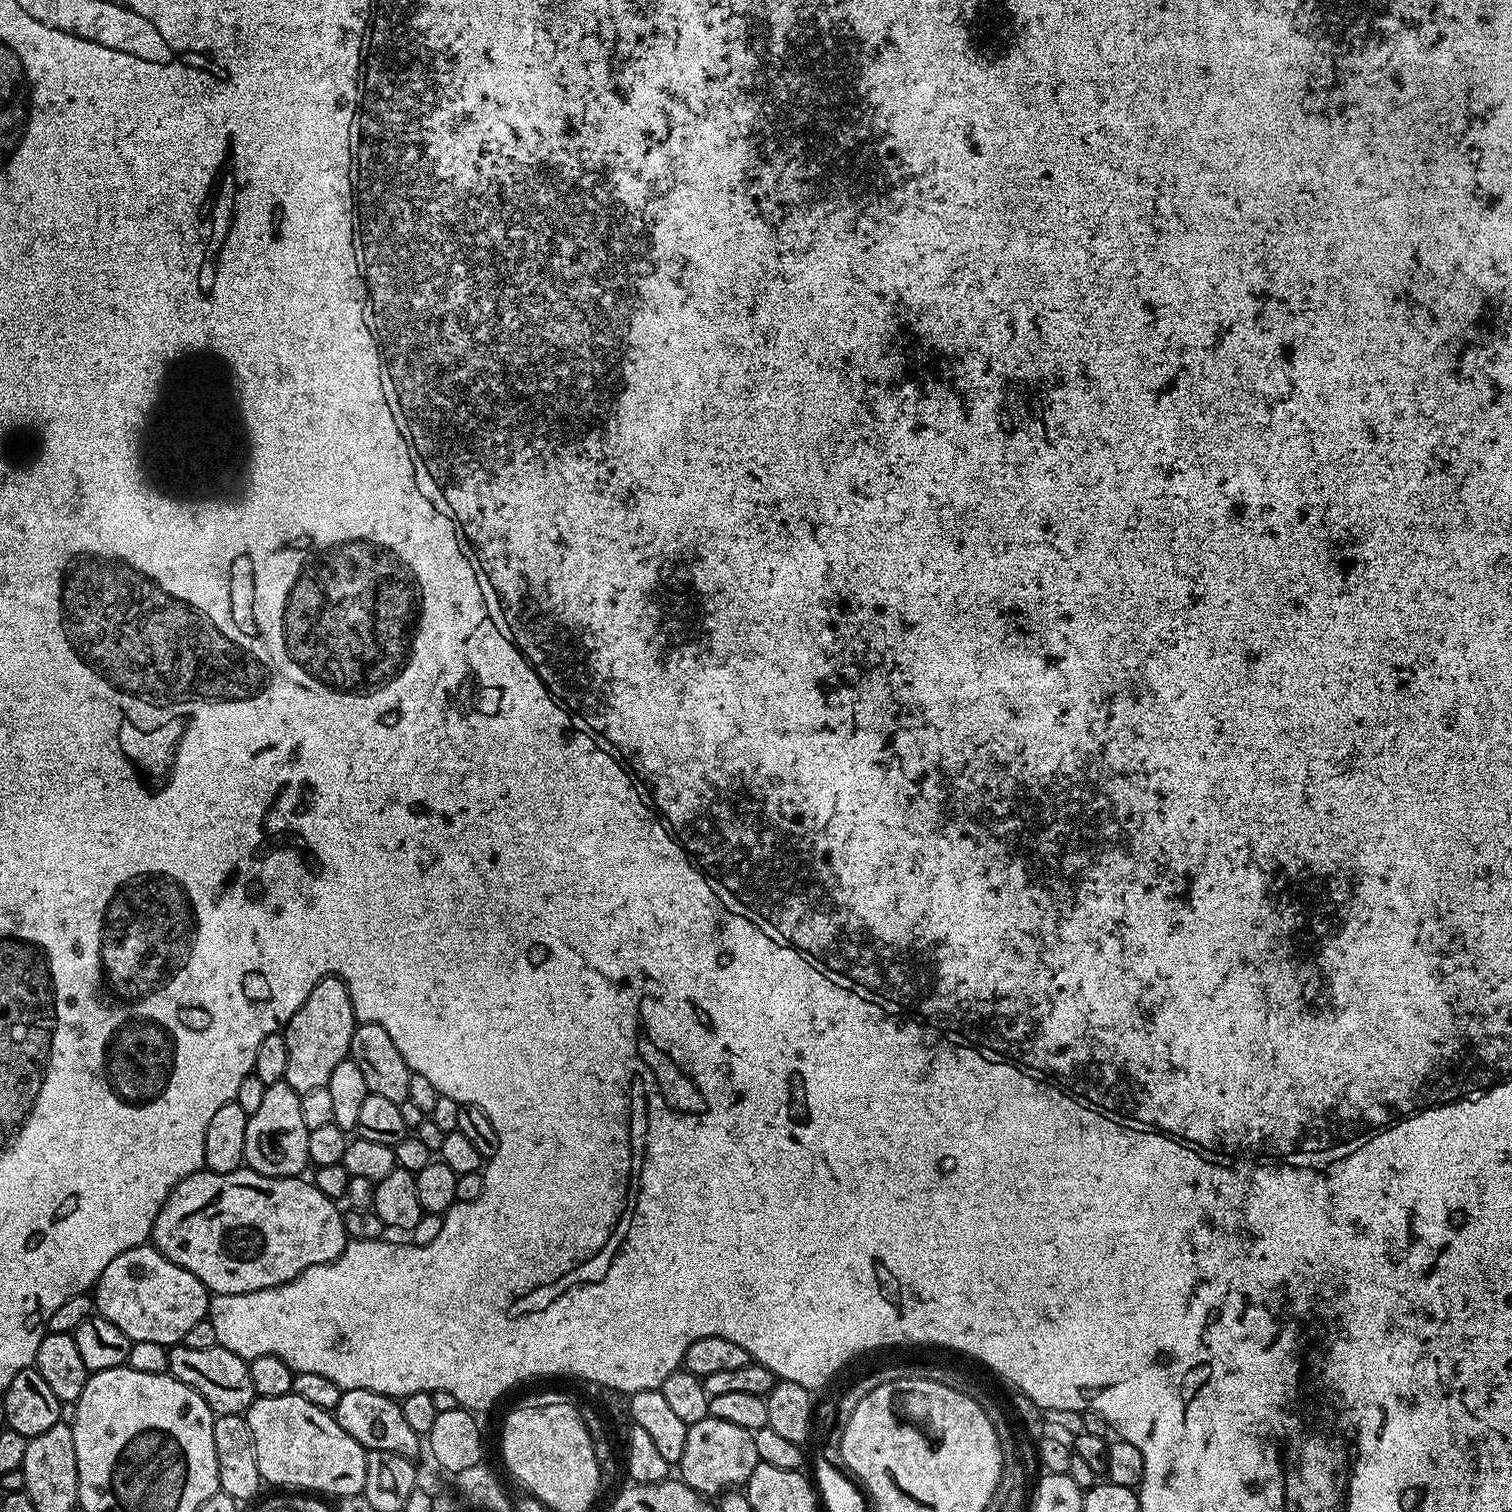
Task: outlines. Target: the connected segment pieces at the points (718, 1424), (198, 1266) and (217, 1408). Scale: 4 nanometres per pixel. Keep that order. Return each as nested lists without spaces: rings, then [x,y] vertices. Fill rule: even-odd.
[[[708,1416],[702,1422],[688,1425],[686,1450],[682,1450],[678,1476],[701,1496],[716,1498],[737,1486],[747,1485],[750,1474],[759,1463],[758,1450],[754,1450],[751,1432],[742,1426],[734,1426],[734,1422],[722,1422]]]
[[[242,1166],[230,1174],[218,1174],[201,1170],[195,1172],[192,1176],[185,1176],[184,1181],[176,1188],[171,1189],[168,1194],[167,1202],[160,1207],[160,1212],[156,1215],[156,1221],[152,1226],[151,1243],[158,1251],[164,1255],[170,1262],[182,1266],[190,1274],[194,1274],[209,1293],[216,1296],[233,1296],[234,1294],[250,1294],[258,1290],[267,1288],[276,1288],[279,1284],[285,1284],[298,1278],[310,1266],[319,1264],[329,1264],[331,1260],[336,1260],[342,1254],[342,1250],[347,1246],[350,1239],[348,1232],[344,1229],[344,1218],[337,1201],[330,1199],[322,1190],[316,1188],[315,1183],[304,1181],[304,1178],[294,1176],[263,1176],[253,1172],[251,1168]]]
[[[179,1343],[169,1347],[167,1375],[173,1376],[178,1382],[190,1386],[212,1408],[216,1416],[234,1414],[239,1416],[247,1413],[248,1408],[256,1399],[254,1382],[250,1382],[248,1361],[233,1352],[230,1348],[215,1347],[210,1350],[190,1350],[190,1346]]]

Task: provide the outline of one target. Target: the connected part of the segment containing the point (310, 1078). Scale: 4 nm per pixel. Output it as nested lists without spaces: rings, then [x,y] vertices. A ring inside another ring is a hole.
[[[338,976],[322,978],[310,990],[306,1002],[298,1006],[282,1031],[286,1038],[286,1068],[283,1080],[296,1092],[307,1094],[327,1089],[330,1074],[338,1062],[349,1059],[348,1047],[358,1023],[348,987]]]

